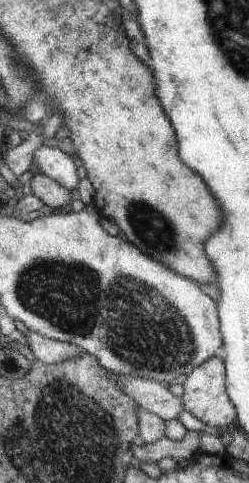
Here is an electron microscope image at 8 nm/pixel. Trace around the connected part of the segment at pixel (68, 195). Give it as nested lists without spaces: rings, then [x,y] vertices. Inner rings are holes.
[[[37,174],[29,181],[27,193],[35,195],[41,202],[44,202],[46,211],[63,208],[75,198],[75,193],[69,192],[58,182],[52,181],[43,174]]]

